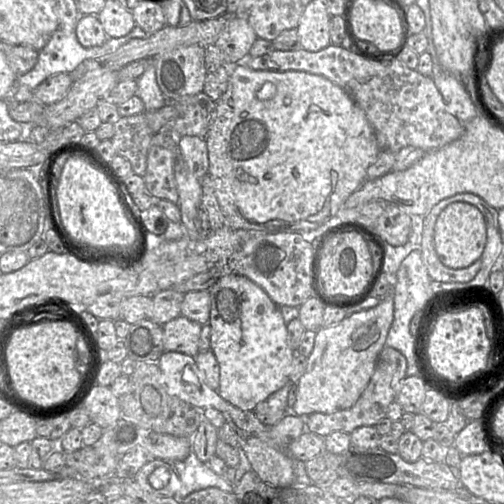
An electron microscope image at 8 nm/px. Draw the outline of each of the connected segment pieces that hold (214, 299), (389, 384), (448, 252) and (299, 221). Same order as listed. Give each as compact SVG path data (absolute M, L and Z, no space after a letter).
M229 274L220 278L208 290L210 294L210 350L215 355L220 378L218 394L233 406L253 411L256 405L266 401L269 396L280 390L290 381L292 359L295 350L288 341L287 324L280 308L268 294L245 276Z
M385 346L379 354L375 371L357 402L348 409L334 413L313 413L307 417L302 417L305 419L306 429L321 437L326 437L336 431L343 431L350 434L356 428L362 426L375 426L386 417L388 407L395 401L401 382L407 376L406 373L406 357L400 351Z
M465 202L448 205L438 216L434 227L434 248L441 263L451 269L463 269L481 260L486 241L487 225L483 214Z
M241 62L232 66L227 90L215 101L215 116L204 137L208 153L208 172L214 181L215 194L227 225L254 231L314 231L329 222L347 198L367 179L367 170L377 159L380 149L375 132L364 111L338 85L329 79L304 71L253 70Z

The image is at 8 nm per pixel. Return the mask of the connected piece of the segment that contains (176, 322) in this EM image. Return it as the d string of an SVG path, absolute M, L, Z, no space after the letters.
M180 315L163 325L163 349L195 357L199 353L199 323Z

